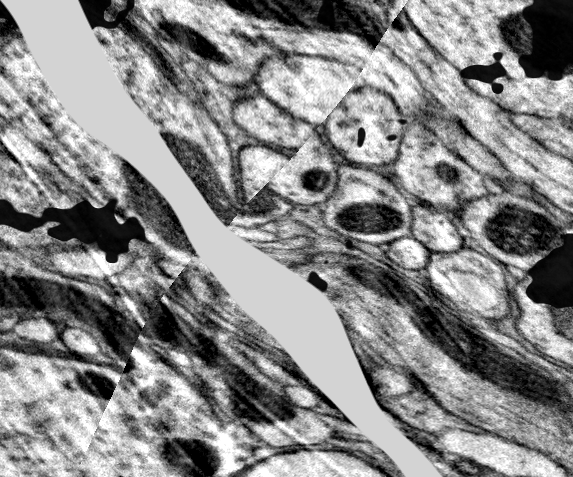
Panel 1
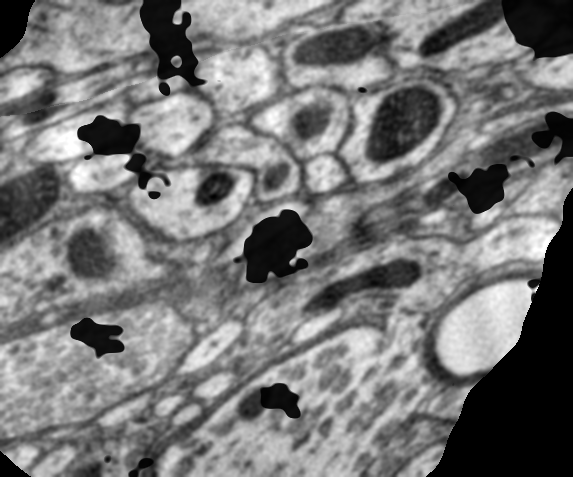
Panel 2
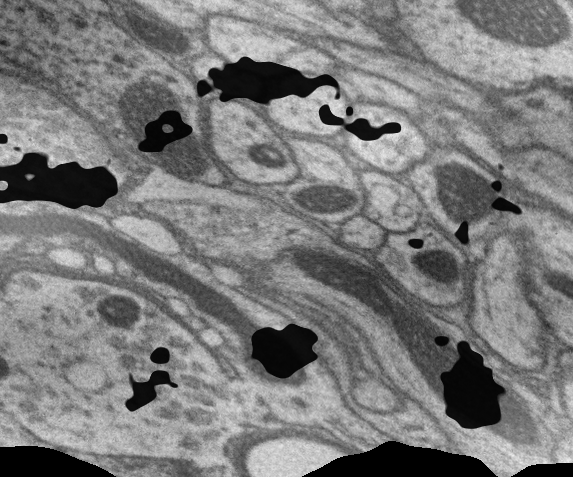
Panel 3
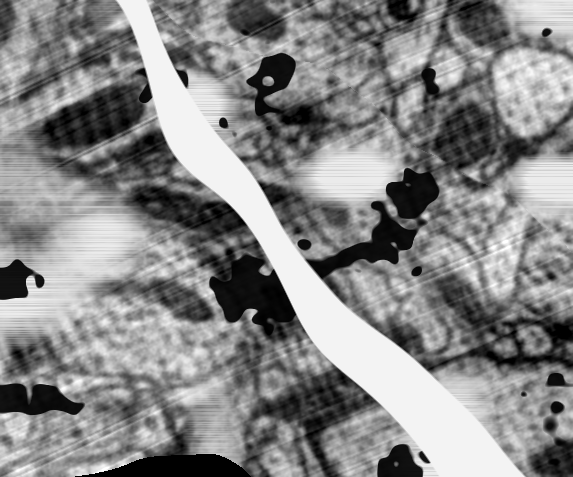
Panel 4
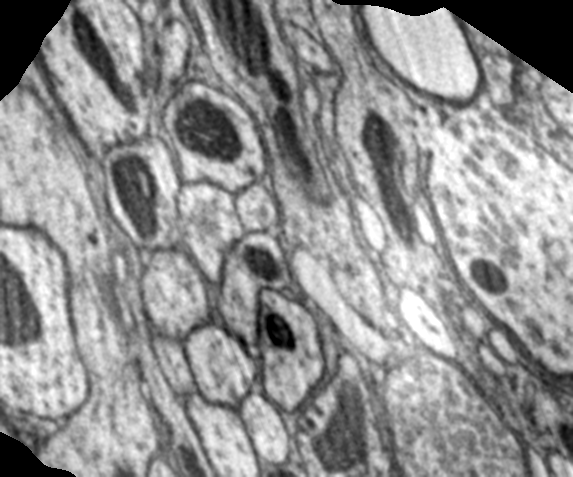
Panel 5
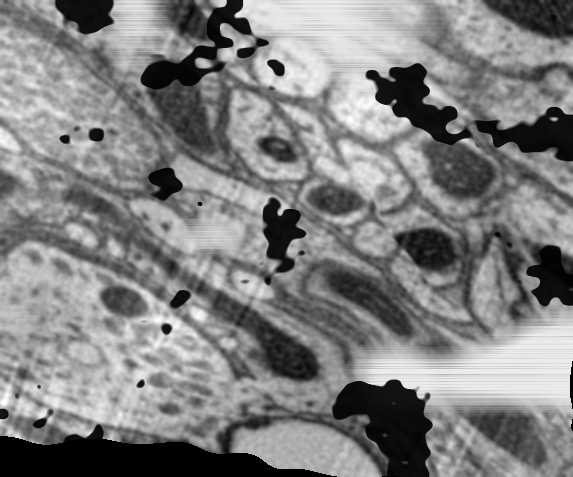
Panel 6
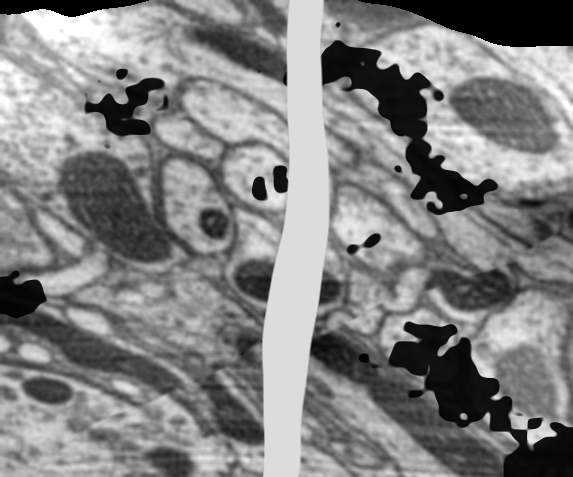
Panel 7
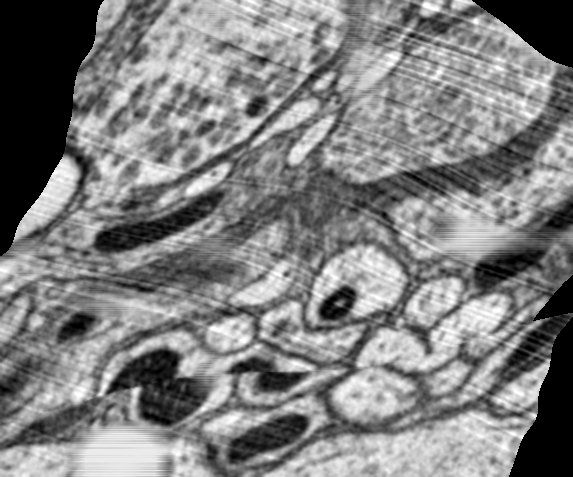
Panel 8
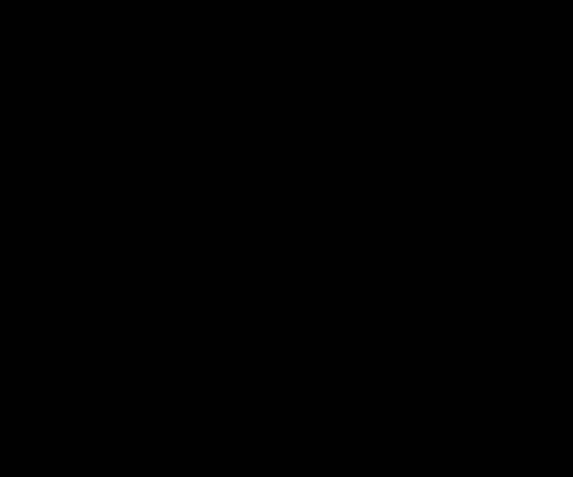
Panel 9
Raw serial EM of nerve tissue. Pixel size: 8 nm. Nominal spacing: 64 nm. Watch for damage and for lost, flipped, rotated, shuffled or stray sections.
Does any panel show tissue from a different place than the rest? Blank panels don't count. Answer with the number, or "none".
4

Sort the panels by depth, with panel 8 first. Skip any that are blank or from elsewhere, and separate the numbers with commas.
8, 2, 5, 6, 3, 7, 1

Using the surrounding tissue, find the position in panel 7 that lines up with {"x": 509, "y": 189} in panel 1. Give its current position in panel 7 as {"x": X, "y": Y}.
{"x": 453, "y": 264}

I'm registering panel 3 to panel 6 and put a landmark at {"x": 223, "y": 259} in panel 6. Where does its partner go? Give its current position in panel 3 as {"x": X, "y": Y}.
{"x": 202, "y": 253}

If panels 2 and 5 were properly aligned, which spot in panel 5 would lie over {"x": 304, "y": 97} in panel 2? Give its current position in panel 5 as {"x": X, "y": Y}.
{"x": 186, "y": 233}

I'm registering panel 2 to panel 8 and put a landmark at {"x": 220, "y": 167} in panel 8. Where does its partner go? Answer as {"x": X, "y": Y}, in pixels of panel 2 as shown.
{"x": 302, "y": 338}

